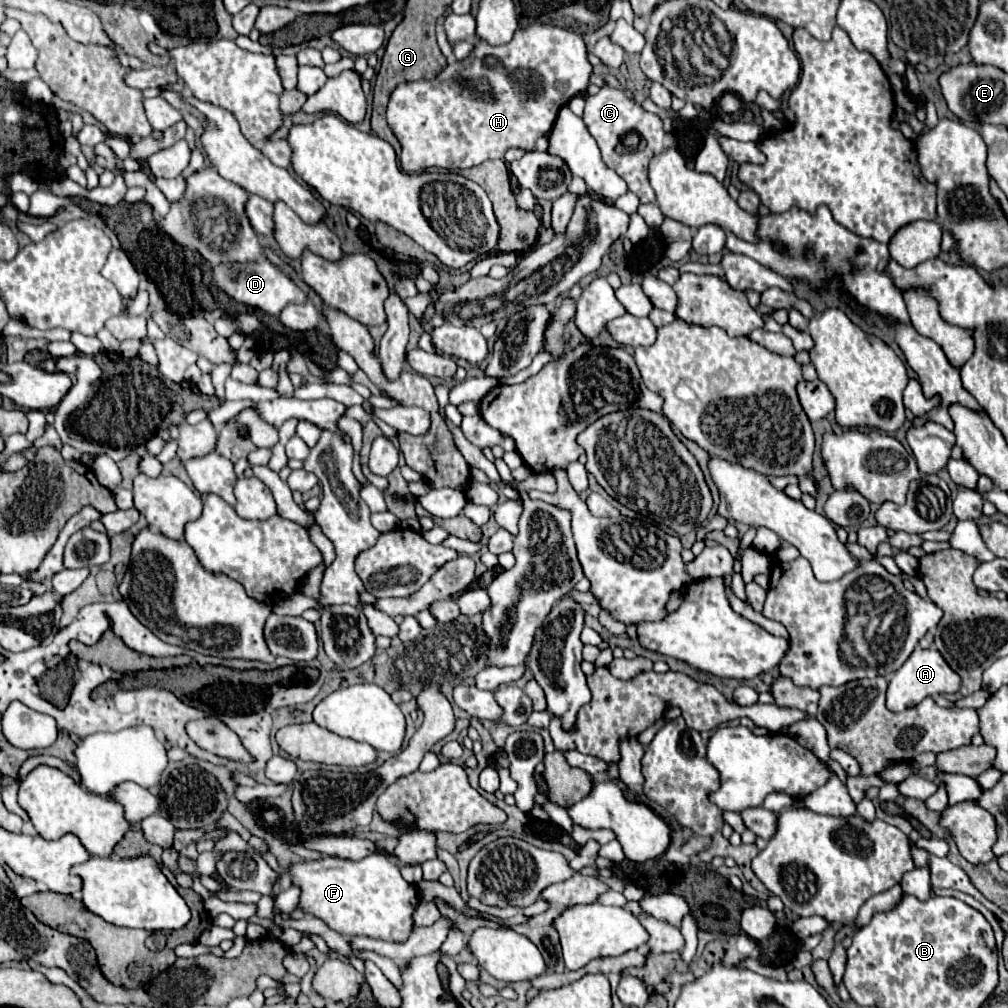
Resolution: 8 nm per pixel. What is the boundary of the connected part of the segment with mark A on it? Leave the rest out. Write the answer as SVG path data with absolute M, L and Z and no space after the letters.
M916 647L908 661L894 673L888 685L886 705L890 711L904 711L908 707L918 705L924 697L930 695L944 695L944 693L956 693L960 689L960 675L950 669L950 665L944 661L938 649L922 649Z

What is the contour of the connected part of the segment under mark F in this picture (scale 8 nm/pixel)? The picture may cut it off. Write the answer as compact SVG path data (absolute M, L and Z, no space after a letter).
M372 853L360 861L340 859L340 857L322 857L318 861L296 863L296 865L292 865L290 873L292 873L292 883L302 889L300 909L316 915L318 919L322 919L330 929L338 931L340 935L344 935L344 937L366 935L372 939L394 941L394 943L404 943L408 939L412 925L414 925L412 915L418 905L418 889L412 883L402 879L400 869L390 855Z

